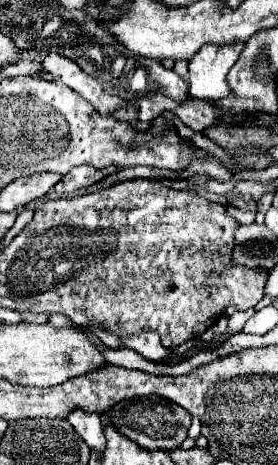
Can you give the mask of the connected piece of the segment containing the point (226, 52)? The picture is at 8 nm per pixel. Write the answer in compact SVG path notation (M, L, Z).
M204 44L204 48L190 60L190 96L202 100L224 98L228 94L226 74L238 60L244 44Z

